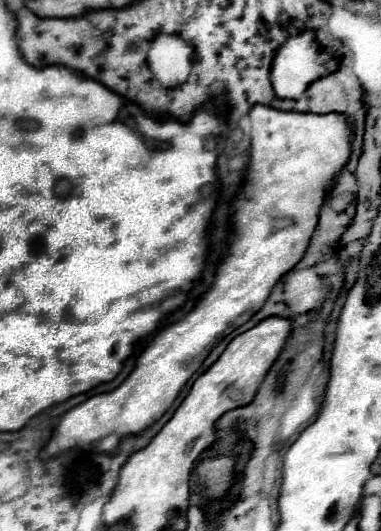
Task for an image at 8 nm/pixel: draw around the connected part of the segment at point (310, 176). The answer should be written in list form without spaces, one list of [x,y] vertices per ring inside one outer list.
[[[255,105],[249,113],[249,119],[251,119],[251,157],[249,157],[247,185],[239,191],[237,199],[233,201],[235,233],[231,237],[229,255],[219,265],[211,289],[205,293],[205,297],[195,305],[195,309],[187,317],[157,333],[157,337],[139,355],[133,373],[115,391],[93,395],[81,405],[67,411],[55,425],[53,437],[43,449],[41,457],[45,459],[53,457],[71,447],[81,447],[85,451],[95,449],[103,453],[113,453],[117,451],[119,441],[125,435],[139,433],[147,429],[151,423],[155,423],[173,405],[175,397],[189,381],[189,377],[201,367],[203,359],[209,355],[213,345],[217,345],[227,333],[249,321],[249,317],[263,307],[273,285],[303,259],[309,247],[309,239],[317,227],[325,195],[331,191],[333,183],[337,181],[337,175],[341,175],[345,163],[351,157],[353,123],[349,123],[349,119],[345,119],[345,115],[341,113],[313,115],[297,111],[279,111],[265,105]]]

